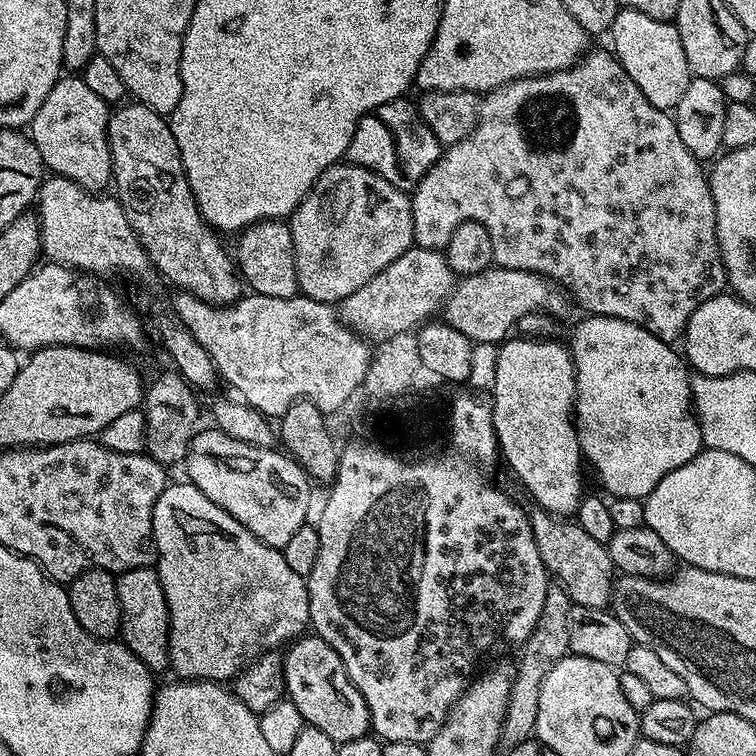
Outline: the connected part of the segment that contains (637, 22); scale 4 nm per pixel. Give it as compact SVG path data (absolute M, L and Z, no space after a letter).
M622 8L617 11L610 29L611 51L616 61L634 78L634 86L646 94L650 106L675 110L678 98L686 94L686 86L692 81L692 71L686 62L686 50L682 50L682 38L678 38L675 23L654 22L638 10Z

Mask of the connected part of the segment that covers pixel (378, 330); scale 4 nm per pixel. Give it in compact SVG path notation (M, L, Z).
M413 246L402 254L402 258L394 258L386 270L374 274L366 286L354 290L350 298L340 301L338 315L357 336L381 342L403 332L411 333L417 326L435 317L432 315L441 311L453 287L454 273L443 251Z

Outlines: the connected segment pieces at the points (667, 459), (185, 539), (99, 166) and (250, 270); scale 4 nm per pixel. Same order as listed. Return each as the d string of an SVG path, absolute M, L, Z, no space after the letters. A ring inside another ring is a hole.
M591 314L583 318L573 326L570 343L572 365L576 367L574 423L583 459L592 463L609 497L644 500L670 470L686 466L704 448L702 430L692 406L689 365L669 341L660 340L634 322Z
M190 482L184 484L169 483L158 498L154 506L154 518L152 519L152 540L156 544L156 562L155 569L160 573L162 590L166 594L166 606L168 607L168 662L171 671L176 671L177 677L189 680L210 680L213 682L228 682L240 675L241 671L253 663L257 658L279 649L279 644L287 645L295 641L309 627L308 619L308 586L305 577L299 576L292 571L289 563L286 562L283 551L279 548L271 548L262 543L242 522L230 518L222 506L214 506L202 490L198 490Z
M64 74L56 81L56 85L46 94L46 102L38 106L38 114L34 114L30 125L30 135L38 154L42 158L45 169L57 176L70 178L78 186L96 194L113 183L112 155L108 145L108 117L110 106L98 94L90 91L90 86L79 75Z
M283 219L261 220L249 224L239 233L240 241L234 248L234 263L242 277L243 283L248 284L253 293L266 298L290 298L297 295L298 278L294 262L294 238L291 227Z

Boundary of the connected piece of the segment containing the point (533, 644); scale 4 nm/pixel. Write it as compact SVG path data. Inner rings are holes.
M558 584L549 585L546 590L546 602L542 602L542 614L538 614L538 622L534 630L528 635L528 639L523 641L521 648L524 649L520 652L520 665L514 668L510 702L506 708L502 733L505 745L520 744L536 731L538 698L542 695L542 682L546 682L546 674L550 674L550 670L554 670L554 666L570 654L568 651L570 637L566 635L566 618L570 618L572 605L572 599L569 598L565 588Z

